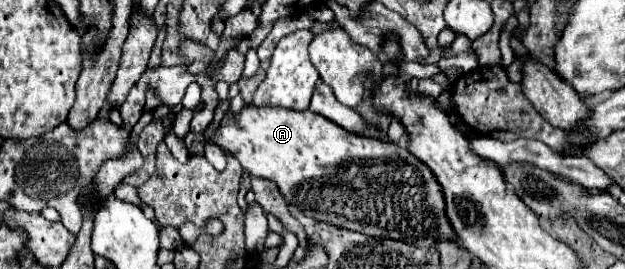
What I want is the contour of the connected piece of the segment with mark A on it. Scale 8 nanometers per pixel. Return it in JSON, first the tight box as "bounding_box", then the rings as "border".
{"bounding_box":[211,108,457,246],"border":[[[249,108],[235,118],[223,118],[221,128],[211,136],[211,142],[219,144],[225,152],[231,152],[241,162],[243,170],[251,176],[273,180],[285,200],[297,206],[305,216],[327,222],[337,228],[361,232],[375,238],[403,240],[413,246],[435,246],[441,242],[457,242],[451,222],[445,214],[443,188],[435,174],[417,160],[407,148],[391,140],[381,140],[363,134],[349,134],[335,122],[321,118],[311,110],[287,110],[287,108]]]}

